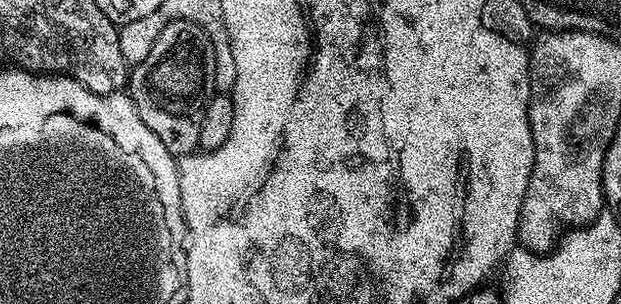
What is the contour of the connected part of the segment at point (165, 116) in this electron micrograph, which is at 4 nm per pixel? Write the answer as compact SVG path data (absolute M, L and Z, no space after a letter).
M179 19L166 25L166 29L158 33L158 41L154 41L150 54L131 68L126 91L132 96L134 105L138 109L138 117L142 117L146 129L150 129L150 133L154 133L154 137L158 137L158 141L166 145L170 154L183 157L193 154L199 148L202 137L202 117L206 117L206 105L212 98L217 83L218 56L211 37L198 24Z

